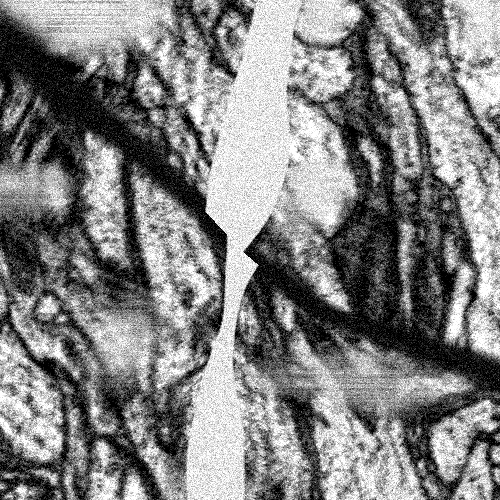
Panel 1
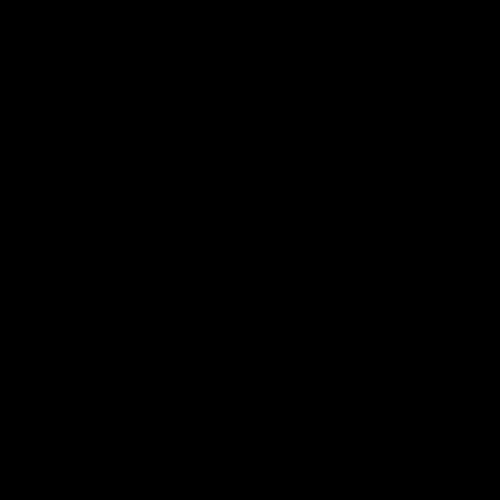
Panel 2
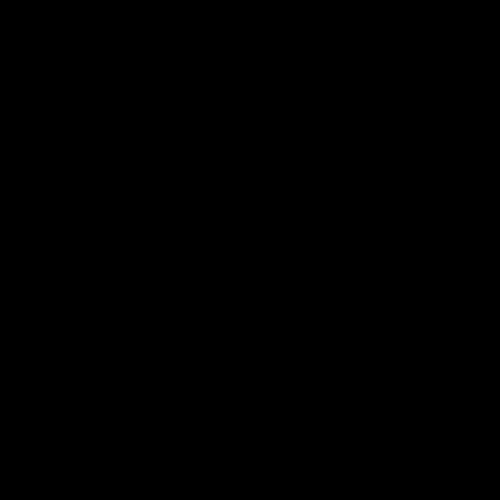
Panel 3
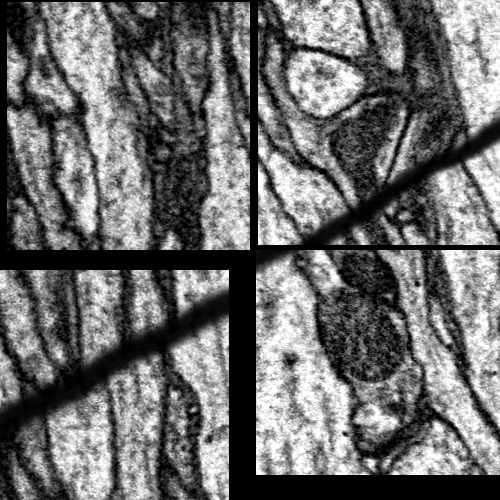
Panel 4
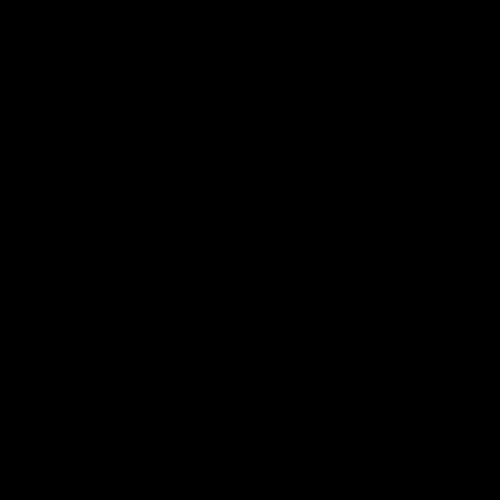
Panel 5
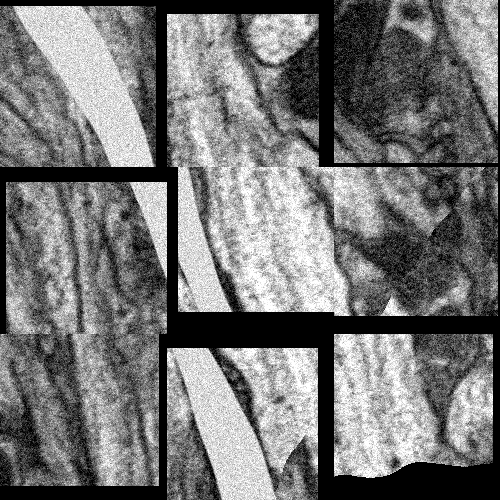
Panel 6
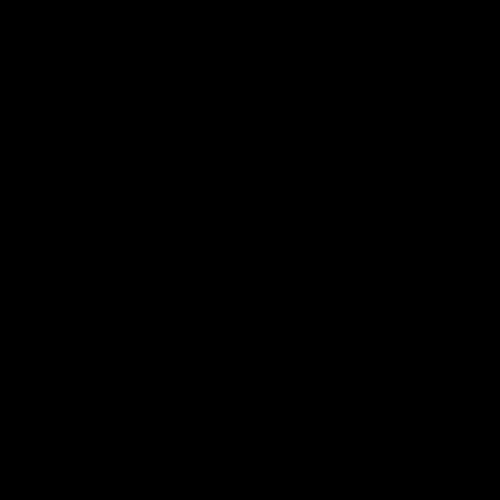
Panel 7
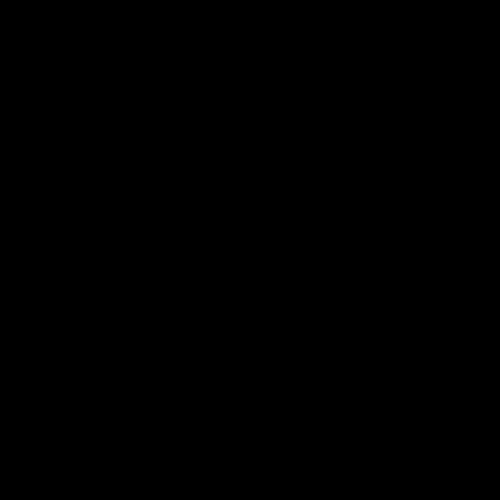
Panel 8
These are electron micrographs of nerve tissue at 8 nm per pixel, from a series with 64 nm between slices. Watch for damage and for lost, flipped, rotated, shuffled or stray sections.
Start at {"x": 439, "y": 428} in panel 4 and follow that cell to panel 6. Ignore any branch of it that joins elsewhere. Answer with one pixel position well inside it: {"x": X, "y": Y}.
{"x": 486, "y": 414}

